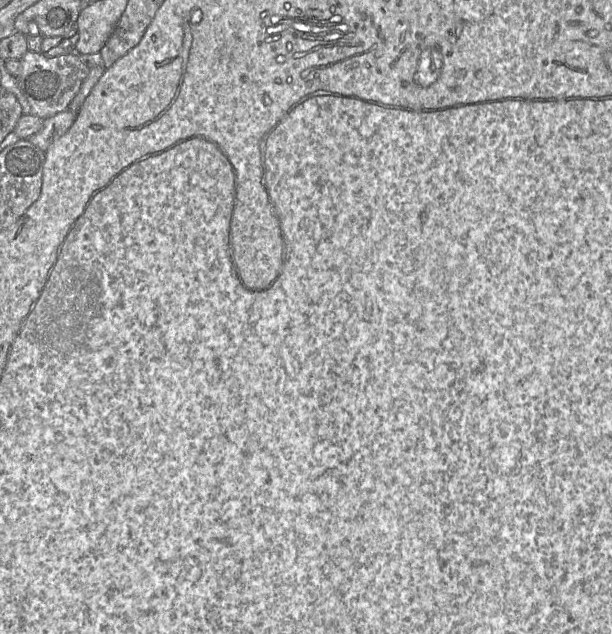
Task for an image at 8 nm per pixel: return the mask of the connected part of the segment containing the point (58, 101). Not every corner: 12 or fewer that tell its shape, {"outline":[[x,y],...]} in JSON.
{"outline":[[27,51],[18,86],[31,114],[68,109],[90,69],[80,54]]}

